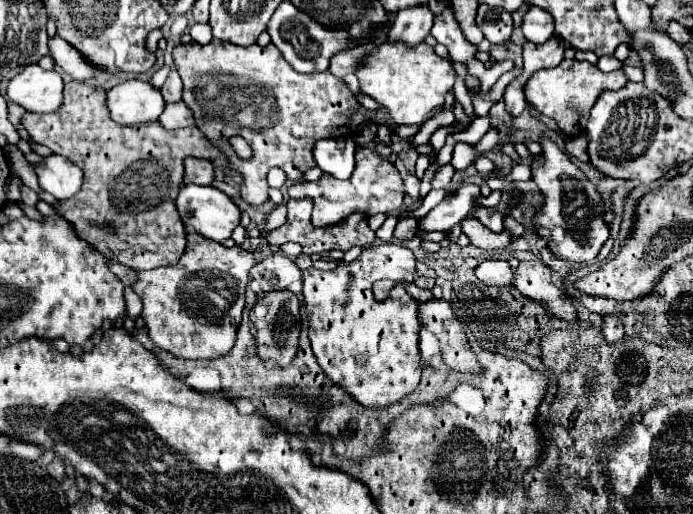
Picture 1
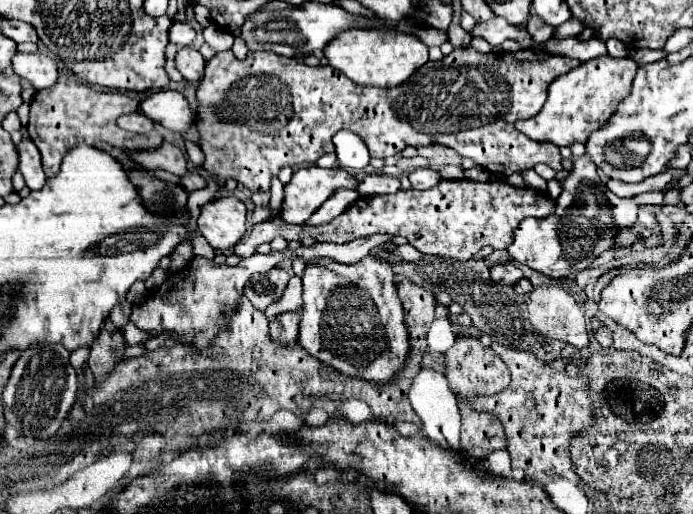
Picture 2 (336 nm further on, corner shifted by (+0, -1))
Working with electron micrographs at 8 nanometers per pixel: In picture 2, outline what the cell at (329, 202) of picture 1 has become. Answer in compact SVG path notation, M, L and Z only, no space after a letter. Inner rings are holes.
M318 166L300 168L292 174L290 184L284 186L284 208L280 216L290 224L304 224L330 196L334 196L336 190L342 190L342 188L348 188L348 190L358 188L358 180L342 168L330 168L330 170L324 170Z

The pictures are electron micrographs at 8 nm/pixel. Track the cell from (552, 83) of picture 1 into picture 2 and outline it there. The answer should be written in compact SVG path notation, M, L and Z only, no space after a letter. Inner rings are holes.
M598 56L582 62L574 70L558 76L548 88L548 100L542 110L528 118L518 120L514 128L538 142L552 142L556 146L570 146L572 142L586 142L586 138L600 130L614 114L618 104L630 94L638 64L632 58Z

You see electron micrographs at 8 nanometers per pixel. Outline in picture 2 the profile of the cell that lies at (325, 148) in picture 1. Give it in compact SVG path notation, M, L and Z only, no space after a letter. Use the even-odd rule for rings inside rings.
M340 130L340 132L334 134L332 142L336 146L336 156L338 156L338 166L340 168L362 170L362 168L368 166L368 162L370 162L368 150L356 134L352 134L348 130Z

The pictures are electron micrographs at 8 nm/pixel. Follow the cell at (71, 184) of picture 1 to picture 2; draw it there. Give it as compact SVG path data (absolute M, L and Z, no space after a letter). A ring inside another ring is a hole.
M24 138L16 148L20 152L20 166L18 168L26 180L26 186L30 190L40 190L46 184L46 176L42 170L38 148L34 146L34 142L30 142L30 138Z

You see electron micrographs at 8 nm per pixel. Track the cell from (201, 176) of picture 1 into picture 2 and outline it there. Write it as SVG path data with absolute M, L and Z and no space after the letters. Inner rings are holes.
M164 142L160 148L150 150L150 152L138 152L134 156L134 160L148 170L166 170L176 176L188 174L188 166L186 166L188 160L186 160L184 152L170 142Z

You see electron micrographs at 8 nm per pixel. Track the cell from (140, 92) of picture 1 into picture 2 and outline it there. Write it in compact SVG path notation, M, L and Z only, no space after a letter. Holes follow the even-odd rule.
M160 90L150 94L142 100L140 110L154 122L178 134L184 134L194 120L194 112L190 110L186 98L176 90Z

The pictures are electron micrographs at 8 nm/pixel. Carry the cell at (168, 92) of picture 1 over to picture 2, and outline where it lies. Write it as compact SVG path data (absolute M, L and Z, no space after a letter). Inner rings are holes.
M184 48L176 54L176 70L186 82L198 82L204 74L204 58L198 50Z

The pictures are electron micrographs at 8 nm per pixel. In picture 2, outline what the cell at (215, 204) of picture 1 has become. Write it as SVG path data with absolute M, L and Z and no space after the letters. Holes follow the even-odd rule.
M228 196L216 198L202 208L198 218L198 230L212 248L228 250L246 232L246 206L242 200Z

